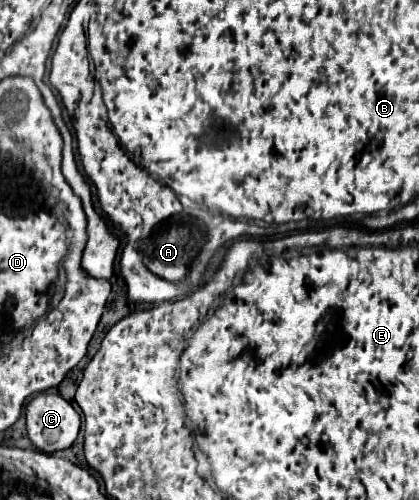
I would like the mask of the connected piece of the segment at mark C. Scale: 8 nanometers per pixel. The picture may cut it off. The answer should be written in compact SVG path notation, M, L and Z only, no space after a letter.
M38 394L26 406L28 438L46 454L66 450L74 444L80 430L80 416L58 394Z

